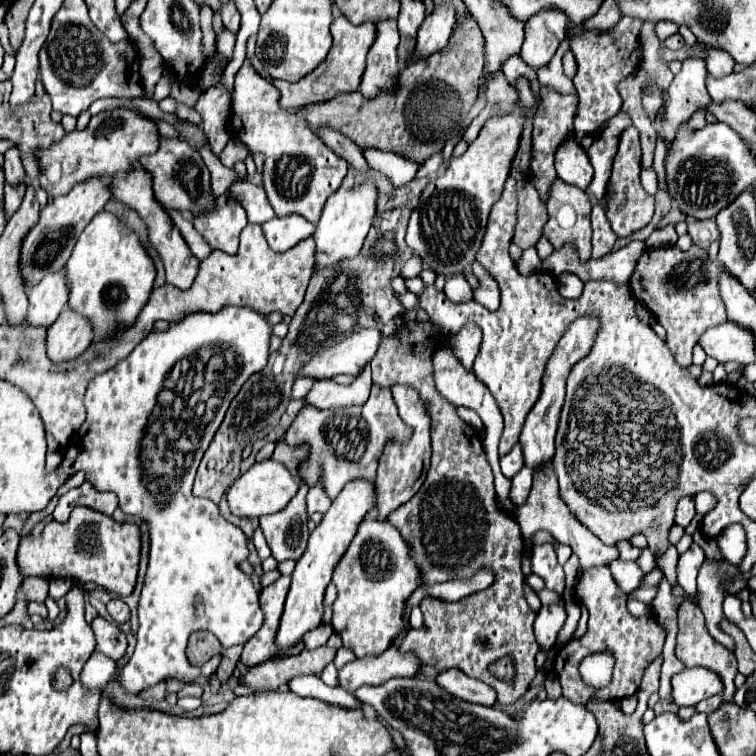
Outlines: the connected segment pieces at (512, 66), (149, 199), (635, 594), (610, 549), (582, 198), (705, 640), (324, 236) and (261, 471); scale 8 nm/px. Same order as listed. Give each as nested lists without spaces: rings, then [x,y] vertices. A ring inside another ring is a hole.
[[[519,54],[515,56],[515,58],[509,58],[505,64],[503,64],[503,74],[507,76],[505,80],[513,86],[515,84],[515,80],[517,78],[527,78],[529,82],[531,82],[531,90],[535,92],[535,94],[539,94],[539,90],[541,90],[541,86],[539,86],[539,82],[537,82],[537,76],[535,76],[535,70],[533,68],[529,68],[527,64],[523,64],[523,60],[519,58]]]
[[[131,170],[129,172],[129,178],[127,180],[113,180],[111,182],[111,192],[113,196],[127,204],[129,208],[137,210],[137,214],[145,220],[147,228],[149,228],[149,242],[151,246],[159,252],[163,264],[165,264],[165,272],[167,272],[167,282],[177,286],[179,290],[187,290],[191,288],[197,272],[199,272],[199,258],[195,258],[191,254],[191,250],[187,248],[183,236],[179,234],[179,230],[173,226],[171,218],[163,212],[161,204],[155,200],[155,196],[151,194],[151,184],[147,184],[147,174],[143,174],[143,170]]]
[[[656,586],[643,587],[631,592],[631,594],[628,595],[628,599],[638,598],[639,600],[642,600],[645,604],[649,605],[656,596],[656,594],[657,594]]]
[[[545,462],[543,466],[539,466],[535,472],[533,472],[533,486],[531,486],[531,492],[529,492],[529,498],[527,502],[515,510],[513,518],[517,520],[519,528],[521,528],[521,536],[525,540],[529,540],[537,530],[547,530],[553,534],[553,538],[561,544],[567,544],[571,546],[573,554],[579,558],[581,562],[581,568],[583,570],[589,570],[593,566],[603,566],[603,564],[609,564],[613,560],[619,558],[619,550],[615,546],[607,546],[603,542],[599,542],[599,538],[595,538],[595,534],[591,534],[573,514],[571,510],[565,506],[565,502],[561,500],[559,496],[559,486],[557,486],[557,476],[553,472],[553,464],[551,462]]]
[[[555,180],[551,186],[551,198],[547,200],[549,222],[545,224],[543,236],[553,244],[553,248],[563,246],[563,242],[573,242],[577,246],[579,258],[587,262],[591,258],[591,200],[583,190],[575,190],[565,182]]]
[[[683,602],[679,606],[679,632],[677,632],[677,648],[675,648],[675,656],[687,666],[687,668],[695,668],[695,666],[703,666],[715,674],[721,676],[721,680],[725,680],[723,686],[723,702],[733,702],[733,694],[735,694],[735,684],[733,678],[737,674],[737,660],[735,656],[725,650],[723,646],[719,646],[705,628],[703,622],[703,614],[699,614],[699,606],[691,604],[691,602]]]
[[[365,180],[359,186],[353,186],[351,190],[341,186],[337,192],[333,192],[325,202],[321,220],[317,222],[317,228],[313,234],[315,242],[317,242],[317,252],[315,252],[317,266],[315,268],[331,266],[331,264],[339,262],[339,258],[353,258],[355,254],[359,254],[363,240],[373,224],[375,208],[377,208],[375,180]]]
[[[265,460],[259,464],[253,464],[227,492],[227,502],[231,508],[231,514],[241,516],[241,518],[261,518],[267,514],[275,514],[283,510],[289,500],[297,494],[299,484],[293,478],[293,474],[279,462],[275,460]]]

